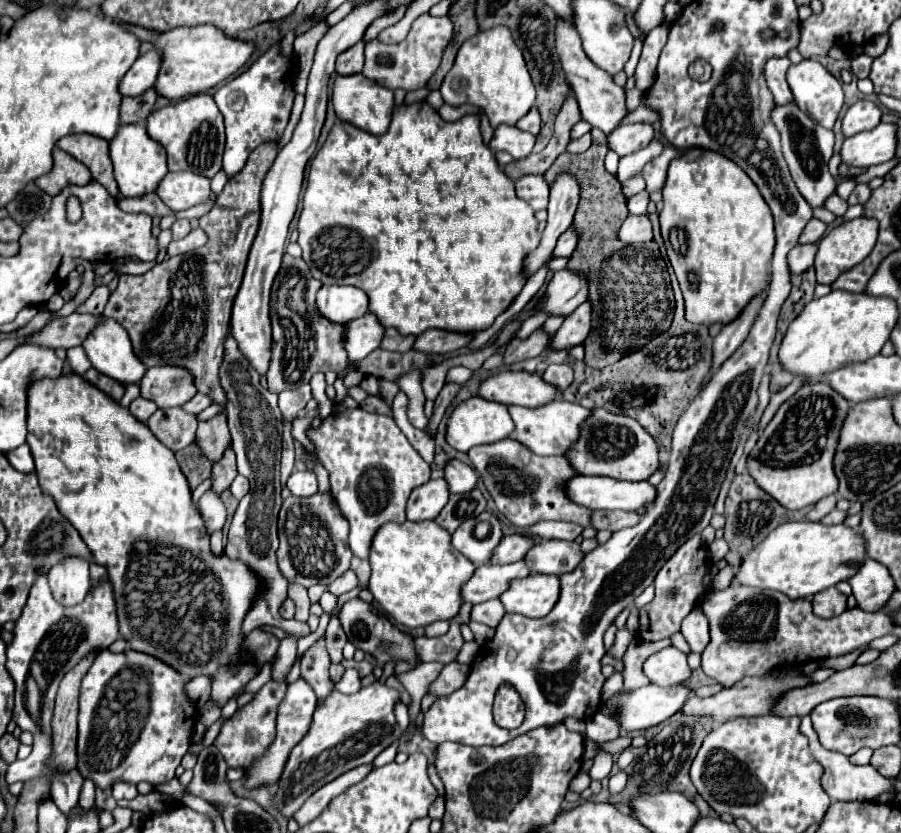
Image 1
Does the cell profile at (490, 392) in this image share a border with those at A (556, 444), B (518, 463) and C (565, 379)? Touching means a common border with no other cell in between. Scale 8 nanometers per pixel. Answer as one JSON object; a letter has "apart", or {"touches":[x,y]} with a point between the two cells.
{"A":{"touches":[535,406]},"B":"apart","C":{"touches":[549,384]}}

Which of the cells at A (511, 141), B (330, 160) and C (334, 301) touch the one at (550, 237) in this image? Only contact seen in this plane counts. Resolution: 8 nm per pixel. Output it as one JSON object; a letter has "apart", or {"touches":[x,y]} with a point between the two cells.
{"A":"apart","B":{"touches":[528,254]},"C":"apart"}

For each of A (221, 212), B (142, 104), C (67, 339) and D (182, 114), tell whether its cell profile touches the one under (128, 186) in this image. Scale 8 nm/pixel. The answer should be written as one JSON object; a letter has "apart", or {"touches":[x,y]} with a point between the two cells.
{"A":"apart","B":{"touches":[132,123]},"C":"apart","D":{"touches":[159,143]}}

